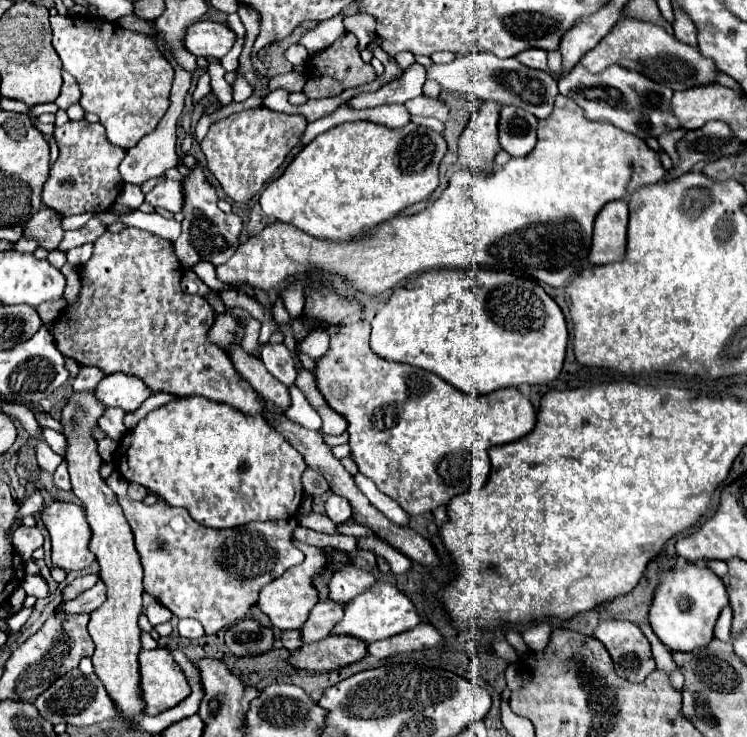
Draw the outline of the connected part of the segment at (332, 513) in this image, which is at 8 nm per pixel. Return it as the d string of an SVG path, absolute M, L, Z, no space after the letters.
M332 494L327 498L327 504L325 504L325 510L327 510L327 516L339 524L339 522L347 522L351 518L351 506L344 497Z

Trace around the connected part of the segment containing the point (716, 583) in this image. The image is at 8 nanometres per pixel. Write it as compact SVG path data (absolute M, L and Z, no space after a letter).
M687 562L683 568L671 568L659 574L659 584L653 592L649 610L649 622L657 638L669 650L691 652L711 642L713 626L727 602L729 598L721 578L707 566L699 568L697 564Z

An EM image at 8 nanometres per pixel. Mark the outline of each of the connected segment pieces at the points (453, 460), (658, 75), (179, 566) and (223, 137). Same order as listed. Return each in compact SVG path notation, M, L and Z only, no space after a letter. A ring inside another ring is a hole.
M363 318L341 326L337 334L331 336L327 354L315 362L313 376L325 402L349 424L351 458L359 466L359 472L371 478L375 486L393 498L409 516L429 514L437 506L447 504L455 494L469 490L469 486L479 486L479 452L529 434L535 426L535 410L529 398L517 388L499 388L487 396L473 396L423 368L385 360L369 348L369 332L371 326Z
M635 18L619 20L611 28L611 32L593 50L589 50L579 62L593 74L603 72L611 64L617 64L621 68L639 72L671 90L687 90L693 86L711 84L715 82L715 72L717 72L715 64L709 62L709 58L701 56L697 48L679 42L675 36L667 34L657 24L641 22Z
M117 470L112 474L106 483L119 498L131 524L145 568L145 592L167 606L177 618L197 618L207 634L215 634L227 624L241 620L265 584L305 560L305 554L291 542L293 520L251 522L231 530L207 528L195 522L185 508L173 508L165 500L157 500L153 506L129 500L129 482ZM175 516L177 528L173 526Z
M257 106L215 120L200 146L207 168L217 176L223 192L235 202L249 202L259 190L263 190L291 148L299 144L305 126L307 120L301 114L279 114L265 106Z

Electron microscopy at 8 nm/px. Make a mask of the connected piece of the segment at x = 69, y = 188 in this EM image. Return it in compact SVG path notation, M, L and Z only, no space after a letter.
M69 120L63 126L55 126L53 136L59 146L59 158L43 186L43 204L61 212L63 216L107 212L123 190L119 164L125 158L125 152L119 150L119 146L111 146L111 142L107 142L105 130L99 122L89 124L87 120Z

